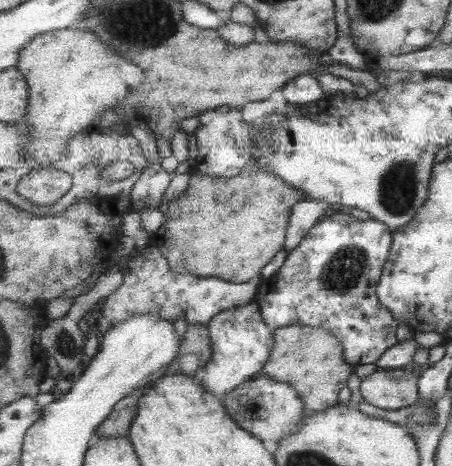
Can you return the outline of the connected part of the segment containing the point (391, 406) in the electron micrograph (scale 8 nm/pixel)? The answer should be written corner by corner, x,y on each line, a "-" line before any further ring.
413,361
399,369
381,369
362,377
365,402
387,411
399,410
421,400
420,378
425,372

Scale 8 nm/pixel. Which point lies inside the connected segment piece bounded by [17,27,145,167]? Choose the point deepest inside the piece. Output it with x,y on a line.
73,77

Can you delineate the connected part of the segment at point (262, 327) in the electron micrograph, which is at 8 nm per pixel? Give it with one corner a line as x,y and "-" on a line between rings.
255,301
223,311
215,317
208,325
213,356
205,365
206,373
201,382
209,393
221,397
264,370
273,352
276,334
265,323
261,307

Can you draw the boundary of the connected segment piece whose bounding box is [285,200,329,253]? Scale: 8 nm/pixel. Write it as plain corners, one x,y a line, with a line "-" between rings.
319,200
299,202
293,208
293,216
289,221
289,232
286,240
285,250
289,253
297,248
301,241
307,236
309,230
321,221
321,216
327,212
329,204

